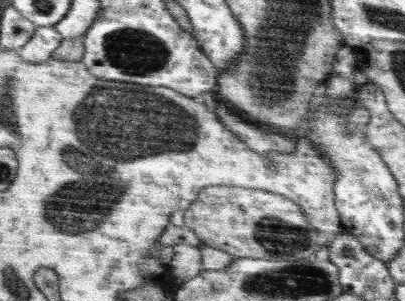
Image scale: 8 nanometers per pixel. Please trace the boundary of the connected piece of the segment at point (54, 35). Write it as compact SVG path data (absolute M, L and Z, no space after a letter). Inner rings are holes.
M54 26L36 27L32 38L17 52L31 63L47 61L61 42L62 35Z

